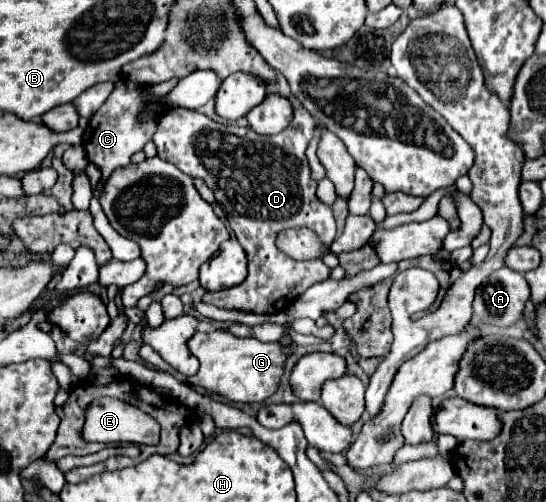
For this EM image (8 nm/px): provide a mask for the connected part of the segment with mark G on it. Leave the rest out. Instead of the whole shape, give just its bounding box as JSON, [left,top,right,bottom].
[139,330,291,402]

